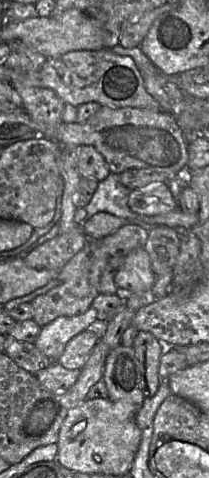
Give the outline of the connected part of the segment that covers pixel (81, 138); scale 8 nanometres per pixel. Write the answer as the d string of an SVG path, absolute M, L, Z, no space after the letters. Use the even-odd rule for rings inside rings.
M142 108L101 109L83 123L62 123L57 129L57 140L61 145L90 145L101 153L110 173L121 174L129 169L151 170L174 178L181 171L189 171L188 144L184 132L175 118L163 110Z

